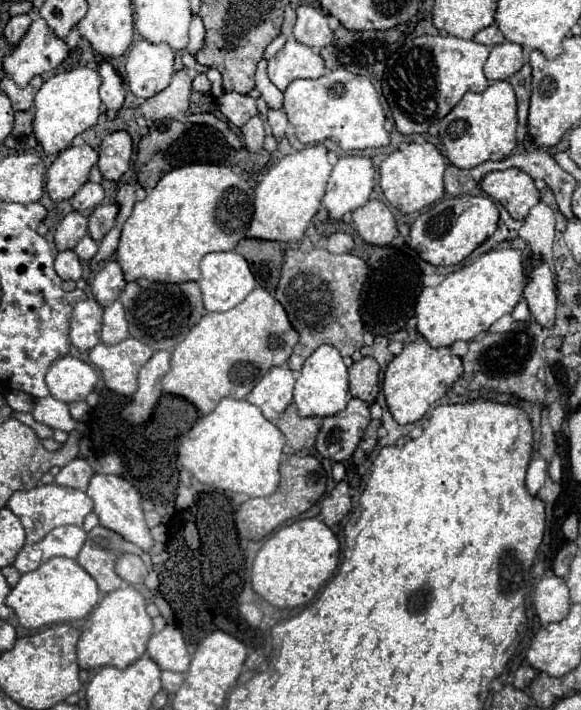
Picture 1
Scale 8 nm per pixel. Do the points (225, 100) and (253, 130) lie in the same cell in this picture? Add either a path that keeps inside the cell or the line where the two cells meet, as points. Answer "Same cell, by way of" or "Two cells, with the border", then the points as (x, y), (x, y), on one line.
Two cells, with the border (237, 130), (242, 128), (242, 126), (244, 126), (244, 124), (246, 124), (246, 122), (248, 122), (250, 118), (253, 118), (255, 115), (258, 114)

